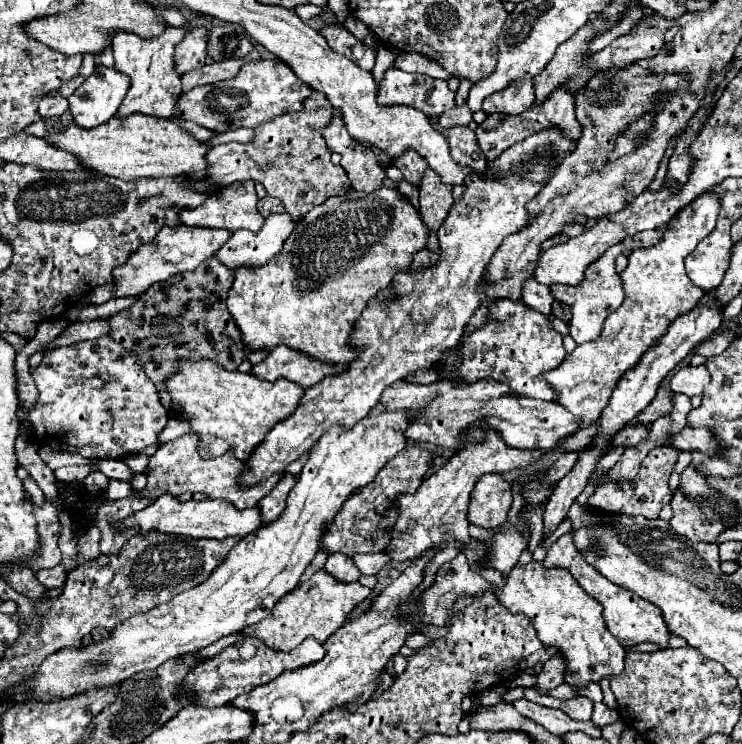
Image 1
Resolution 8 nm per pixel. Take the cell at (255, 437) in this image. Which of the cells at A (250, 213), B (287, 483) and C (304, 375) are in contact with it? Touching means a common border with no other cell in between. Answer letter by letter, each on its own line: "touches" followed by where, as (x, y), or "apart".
A: apart
B: apart
C: touches (276, 380)

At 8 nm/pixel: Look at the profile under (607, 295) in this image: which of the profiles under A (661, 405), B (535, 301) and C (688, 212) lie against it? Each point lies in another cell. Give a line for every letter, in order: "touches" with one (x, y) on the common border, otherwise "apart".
A: apart
B: touches (551, 293)
C: touches (610, 312)

